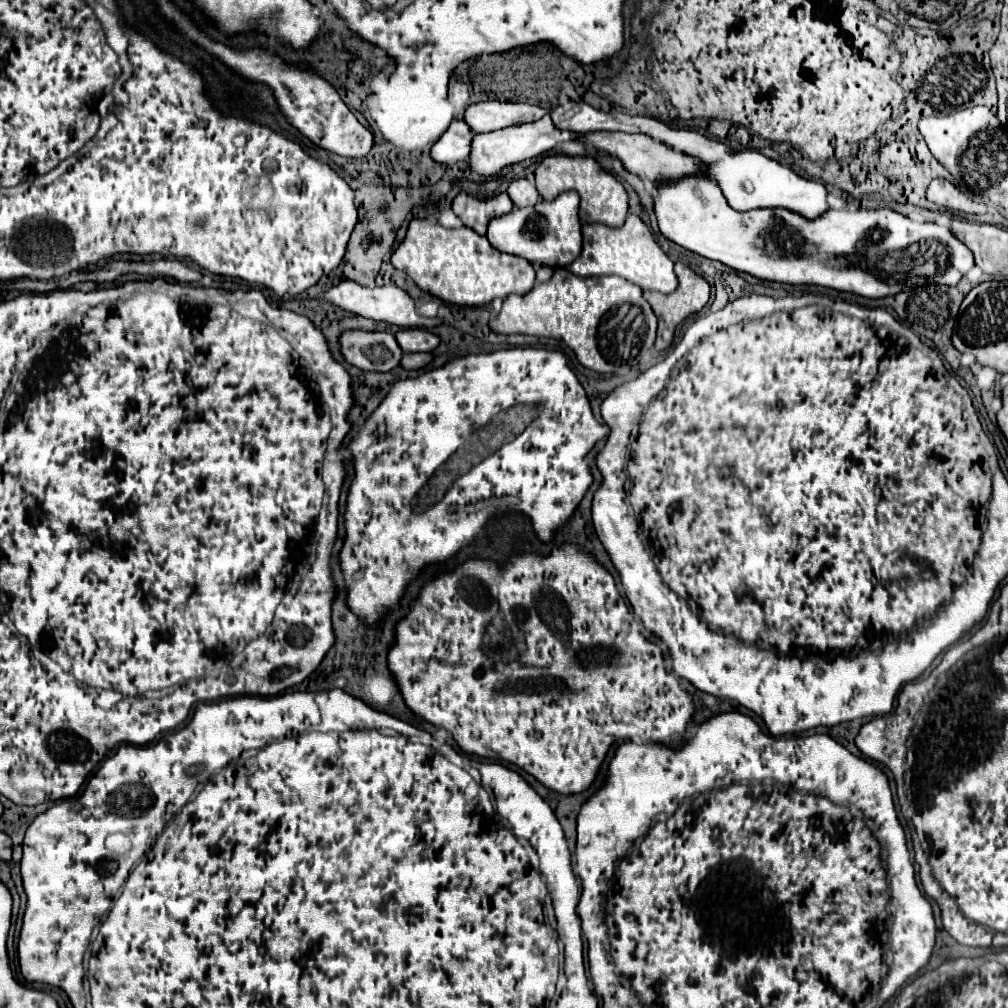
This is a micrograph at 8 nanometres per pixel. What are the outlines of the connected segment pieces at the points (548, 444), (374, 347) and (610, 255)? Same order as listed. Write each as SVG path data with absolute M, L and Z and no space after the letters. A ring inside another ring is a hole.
M509 348L491 354L471 354L465 358L455 358L447 366L425 372L417 378L395 382L383 404L365 422L361 434L355 436L349 444L355 460L355 478L349 488L345 510L347 536L339 552L341 570L345 572L349 590L349 608L367 624L375 624L399 602L407 582L415 576L417 570L421 570L425 564L445 562L453 558L465 544L471 544L477 536L481 538L483 524L487 522L487 512L475 510L467 514L465 508L469 504L483 504L489 498L501 496L517 496L517 508L531 518L537 536L543 542L551 540L553 532L569 520L577 504L583 500L587 488L591 486L593 476L589 472L585 456L595 446L595 442L605 438L608 432L606 425L593 418L583 386L567 366L567 358L557 350ZM515 404L537 406L537 418L531 420L531 424L511 442L505 442L499 450L493 450L487 458L481 458L479 464L463 472L453 470L453 482L447 488L445 496L429 508L419 510L417 496L423 486L427 486L439 470L445 470L445 464L455 458L455 454L465 446L473 432L489 424L491 418L499 412L513 408ZM379 428L385 428L387 436L379 436Z
M363 330L343 332L341 352L349 364L371 372L391 372L399 368L405 354L393 334Z
M627 216L621 228L611 228L605 224L586 224L582 227L583 247L579 258L569 264L569 272L575 276L603 276L617 274L629 282L635 282L643 290L655 290L671 294L677 288L677 276L673 272L673 262L657 246L649 228L637 216Z

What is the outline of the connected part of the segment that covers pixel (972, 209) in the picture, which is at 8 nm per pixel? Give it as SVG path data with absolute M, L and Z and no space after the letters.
M935 178L931 184L929 184L929 190L927 190L927 200L935 202L935 204L941 204L945 208L951 208L951 210L961 210L961 212L967 212L967 214L983 214L987 208L979 202L973 202L971 198L967 198L961 190L957 190L949 180L945 178Z

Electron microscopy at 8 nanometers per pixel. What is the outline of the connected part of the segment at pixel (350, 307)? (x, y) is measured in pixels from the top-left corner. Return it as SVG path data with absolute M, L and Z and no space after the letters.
M343 280L339 282L337 286L329 288L325 292L325 300L329 300L331 304L347 310L347 312L353 312L357 316L363 316L363 318L371 318L371 320L377 320L377 322L387 322L387 324L395 324L399 328L435 328L435 326L441 326L443 320L439 318L425 318L425 316L419 316L415 312L415 304L413 304L413 298L397 288L397 286L377 286L377 288L365 288L365 286L359 286L357 282L351 282L351 280Z

